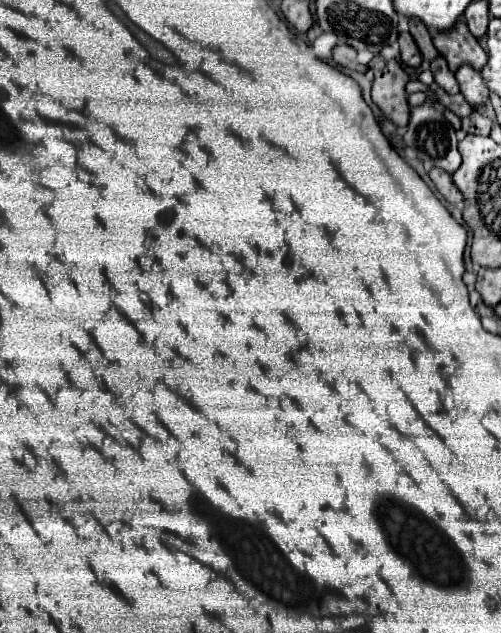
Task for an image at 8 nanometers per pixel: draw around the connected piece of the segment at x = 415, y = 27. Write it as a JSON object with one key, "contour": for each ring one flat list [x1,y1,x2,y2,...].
{"contour":[[410,18,408,24,410,24,410,34,412,34,414,42,418,44,420,52,422,52,424,64,428,64,428,62,432,62,434,58,438,58,440,54,438,54,438,50,436,50,434,44,432,44,432,36,430,36,428,28,426,28,420,20,414,20,414,18]]}

